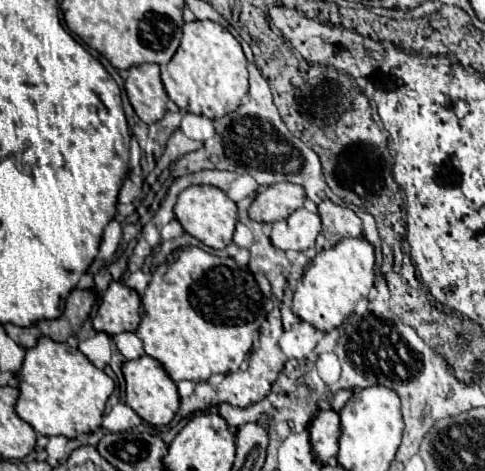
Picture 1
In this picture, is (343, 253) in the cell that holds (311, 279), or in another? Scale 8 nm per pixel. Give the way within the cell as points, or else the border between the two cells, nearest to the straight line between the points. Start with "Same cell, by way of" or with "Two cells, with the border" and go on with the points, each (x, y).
Same cell, by way of (332, 273)

